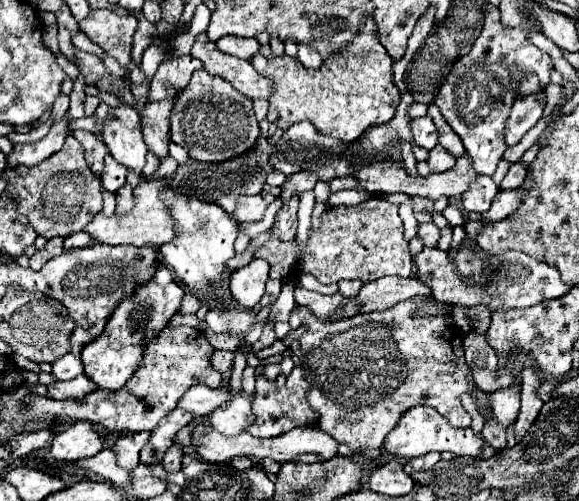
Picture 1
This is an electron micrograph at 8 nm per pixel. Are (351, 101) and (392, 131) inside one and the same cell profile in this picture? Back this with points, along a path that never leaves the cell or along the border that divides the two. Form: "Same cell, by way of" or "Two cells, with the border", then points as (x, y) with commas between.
Two cells, with the border (336, 139), (351, 143), (357, 140), (357, 138), (362, 137), (371, 126), (383, 125), (389, 122), (395, 115), (401, 94)

